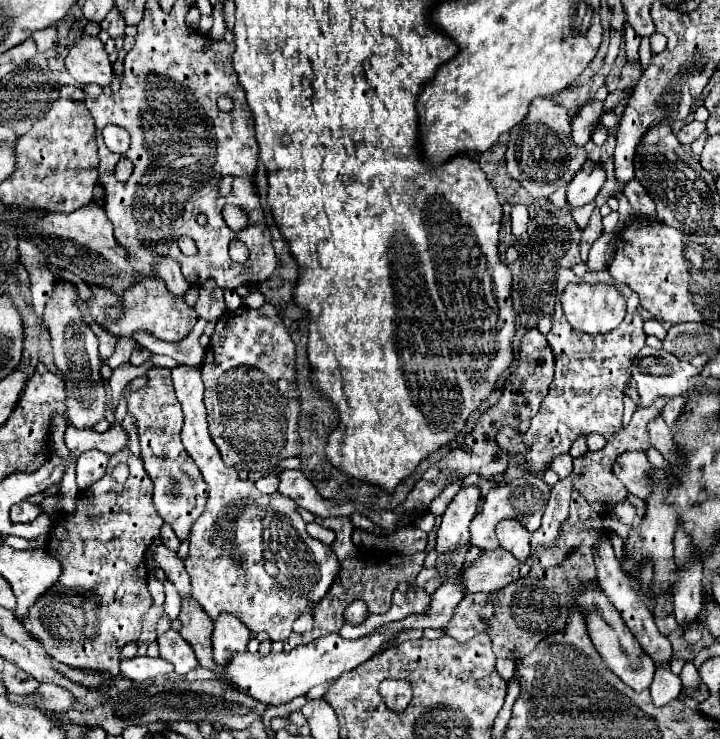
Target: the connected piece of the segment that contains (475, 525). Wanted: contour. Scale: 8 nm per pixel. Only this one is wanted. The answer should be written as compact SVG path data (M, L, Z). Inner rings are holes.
M521 477L515 479L511 483L507 483L505 487L493 487L489 489L489 493L485 495L485 503L483 509L477 513L477 517L471 523L471 545L479 547L479 549L497 549L497 537L495 537L495 525L503 519L515 519L521 525L527 527L529 533L537 531L541 525L541 517L543 511L547 507L547 499L549 499L549 487L541 477Z

